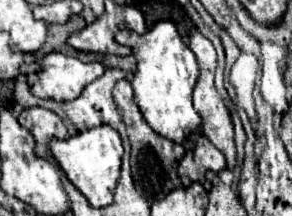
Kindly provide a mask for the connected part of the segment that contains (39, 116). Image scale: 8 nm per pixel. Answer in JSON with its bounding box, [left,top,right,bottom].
[18,108,70,158]

